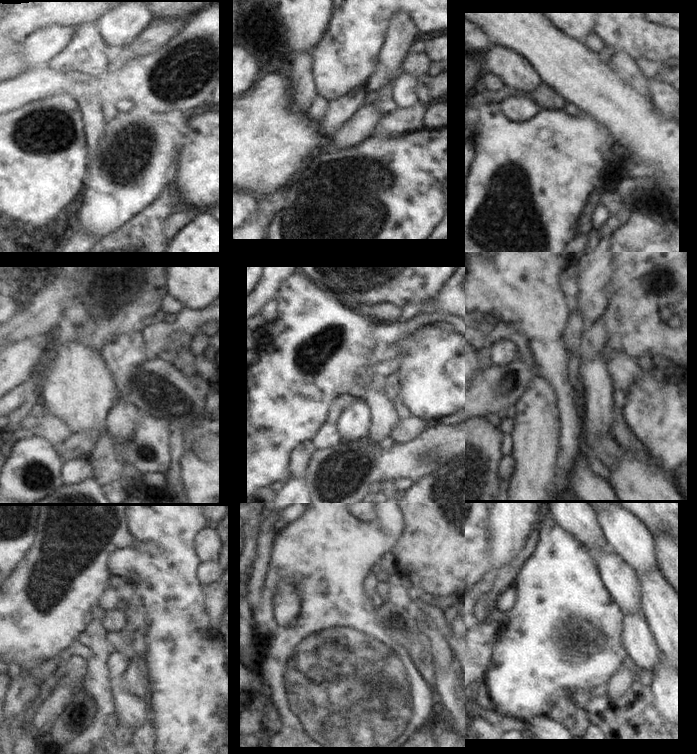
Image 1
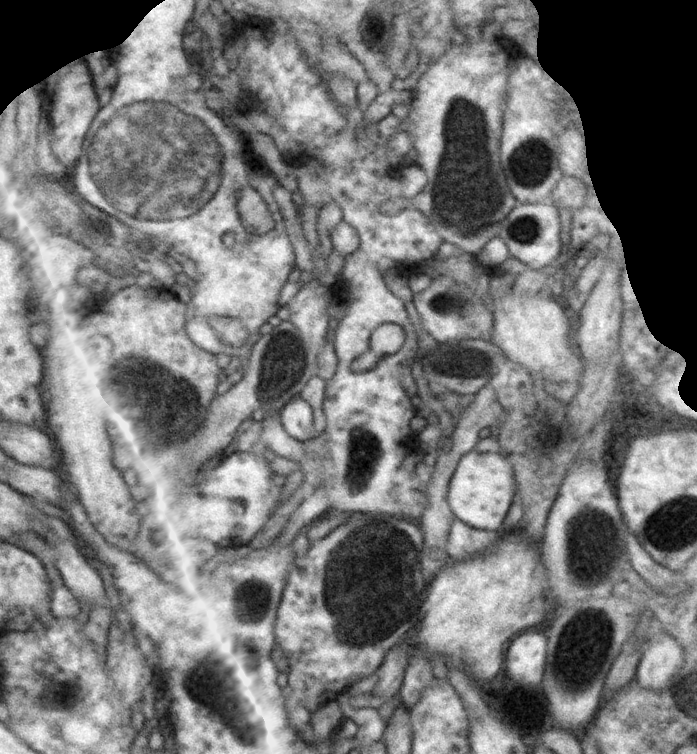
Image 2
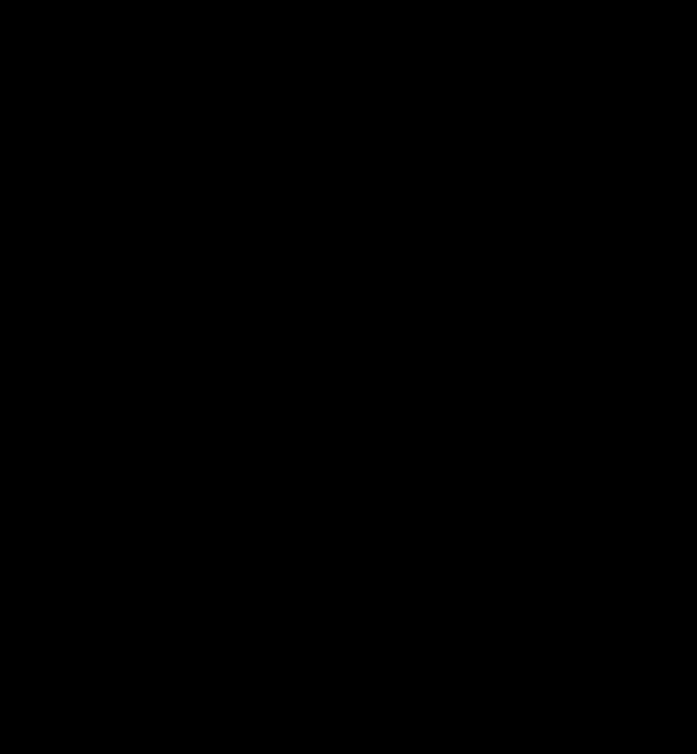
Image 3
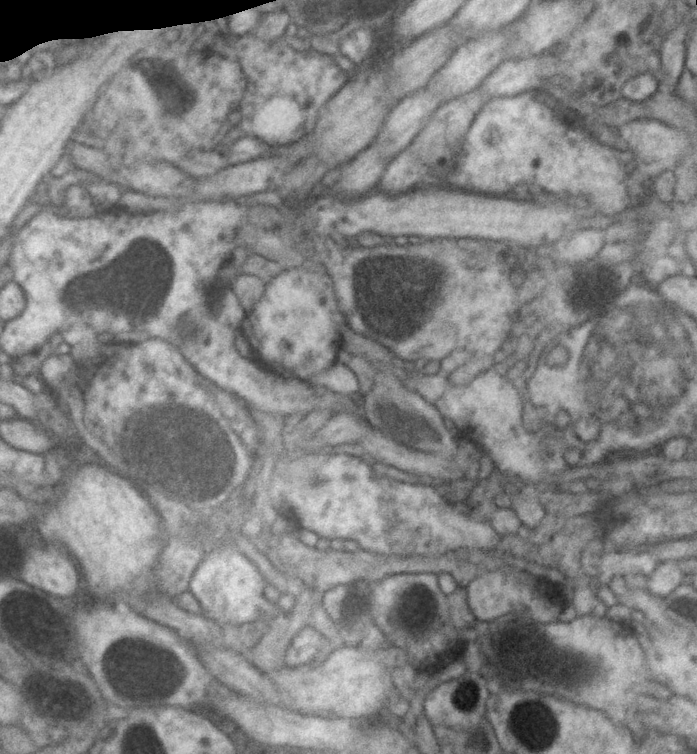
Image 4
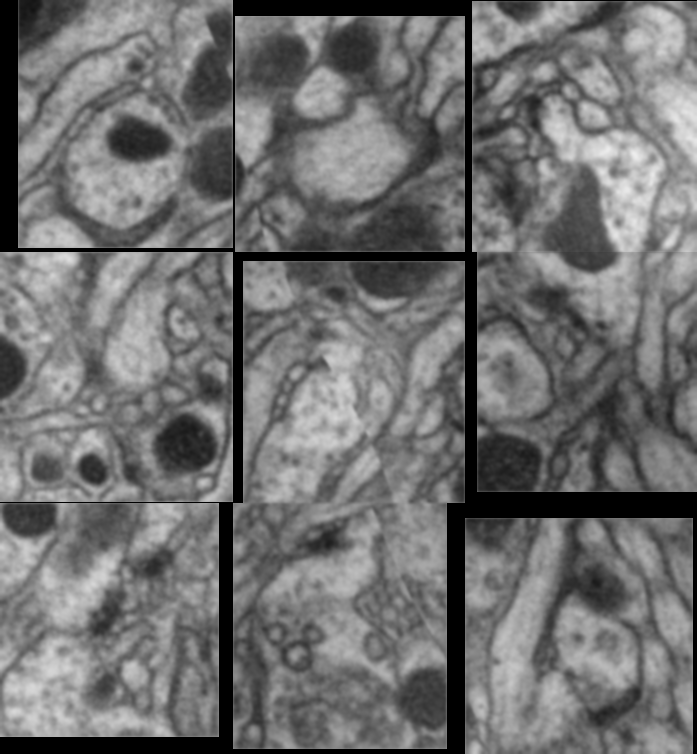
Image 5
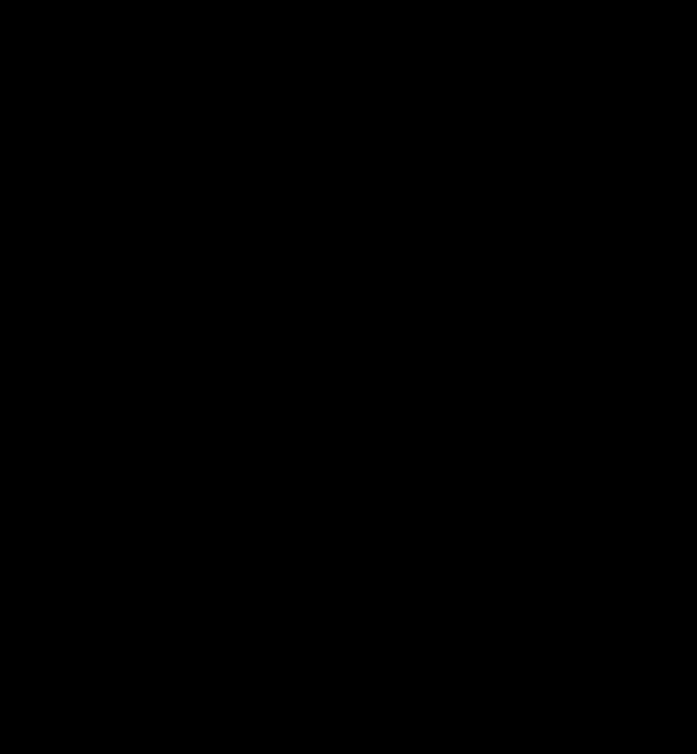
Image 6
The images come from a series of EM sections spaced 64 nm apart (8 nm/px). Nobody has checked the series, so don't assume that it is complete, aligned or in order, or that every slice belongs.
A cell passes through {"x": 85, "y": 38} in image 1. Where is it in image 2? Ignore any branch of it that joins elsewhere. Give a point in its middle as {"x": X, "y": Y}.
{"x": 676, "y": 617}

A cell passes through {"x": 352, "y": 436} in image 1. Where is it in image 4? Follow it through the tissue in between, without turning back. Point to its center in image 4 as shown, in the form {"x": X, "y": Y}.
{"x": 341, "y": 427}

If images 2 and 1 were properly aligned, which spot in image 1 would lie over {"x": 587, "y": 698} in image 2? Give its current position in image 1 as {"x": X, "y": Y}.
{"x": 206, "y": 22}

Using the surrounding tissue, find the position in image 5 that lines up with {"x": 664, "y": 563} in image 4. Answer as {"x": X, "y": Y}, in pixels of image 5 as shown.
{"x": 150, "y": 681}

